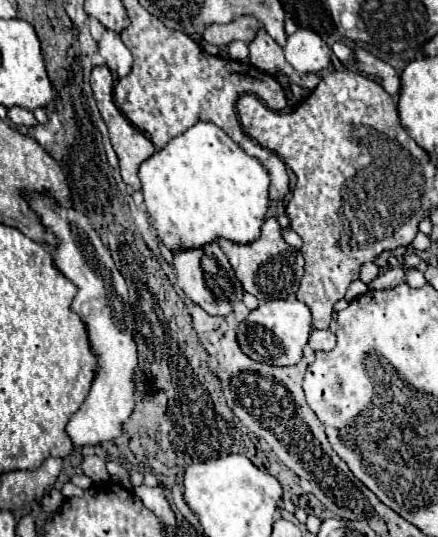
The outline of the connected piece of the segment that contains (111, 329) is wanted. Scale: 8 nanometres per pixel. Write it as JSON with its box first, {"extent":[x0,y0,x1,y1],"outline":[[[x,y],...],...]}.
{"extent":[27,192,137,448],"outline":[[[31,192],[27,202],[29,208],[39,216],[43,228],[57,238],[55,246],[47,246],[51,248],[49,254],[55,268],[79,288],[71,302],[71,310],[87,326],[87,338],[93,354],[97,356],[97,370],[89,396],[67,424],[67,434],[77,448],[95,446],[117,438],[123,430],[123,422],[135,408],[133,374],[137,366],[137,346],[131,332],[133,310],[127,296],[127,284],[115,268],[109,248],[101,242],[99,234],[93,230],[89,218],[81,210],[57,204],[57,200],[53,200],[53,196],[47,192]]]}

